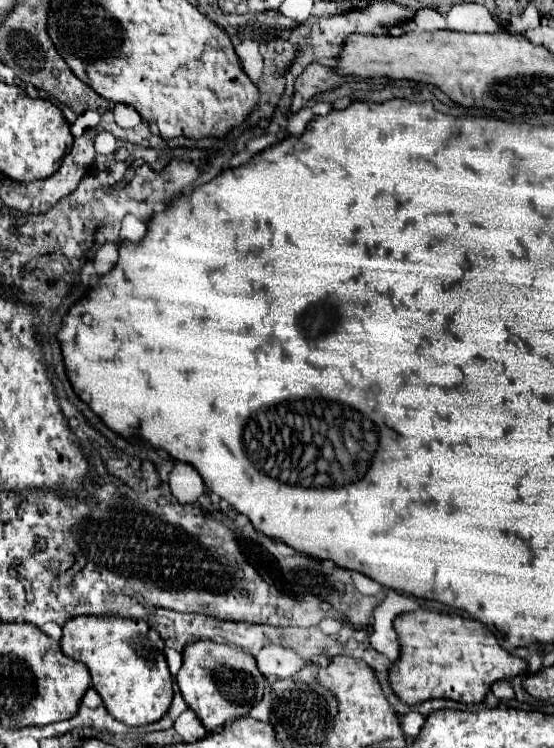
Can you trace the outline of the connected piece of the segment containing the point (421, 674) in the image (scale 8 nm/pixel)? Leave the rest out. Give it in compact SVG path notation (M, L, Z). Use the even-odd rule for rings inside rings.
M427 609L401 613L393 621L399 639L399 659L389 669L393 693L407 705L427 699L453 699L465 705L481 703L493 681L527 673L523 659L507 653L495 635L479 621Z

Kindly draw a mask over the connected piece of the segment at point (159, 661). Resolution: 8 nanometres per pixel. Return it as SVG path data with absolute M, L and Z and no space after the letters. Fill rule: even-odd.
M79 615L63 625L61 649L67 657L87 665L93 689L117 721L137 727L155 723L167 713L173 701L173 679L163 655L163 639L147 621Z

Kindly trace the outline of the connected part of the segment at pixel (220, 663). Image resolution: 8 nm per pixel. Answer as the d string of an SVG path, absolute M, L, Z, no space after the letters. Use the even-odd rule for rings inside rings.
M195 641L193 645L187 645L183 649L183 665L175 677L181 695L187 703L187 707L197 715L197 719L203 723L203 727L207 731L213 731L237 717L247 715L255 703L259 703L263 699L265 693L265 685L263 685L263 675L257 669L255 659L245 653L243 649L237 649L233 645L219 645L215 641Z

